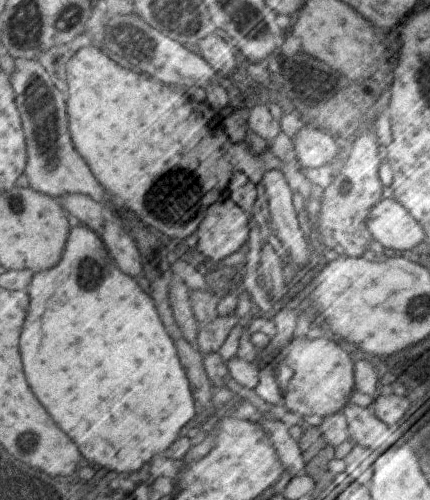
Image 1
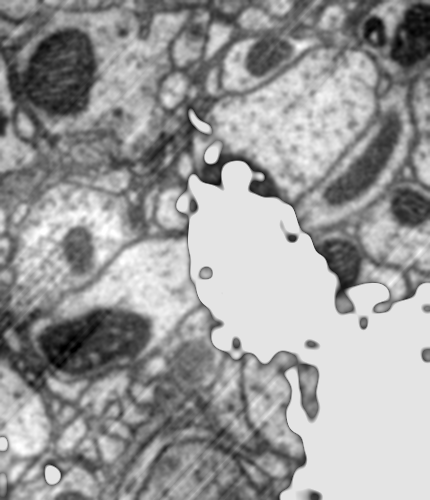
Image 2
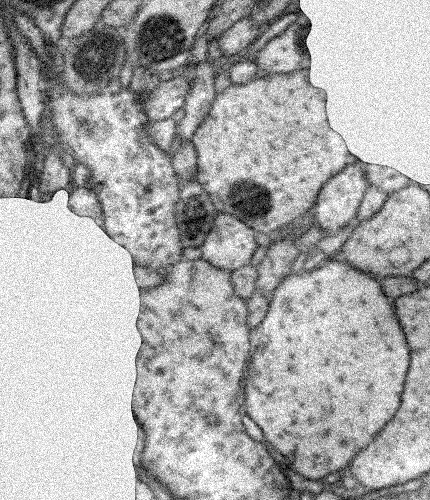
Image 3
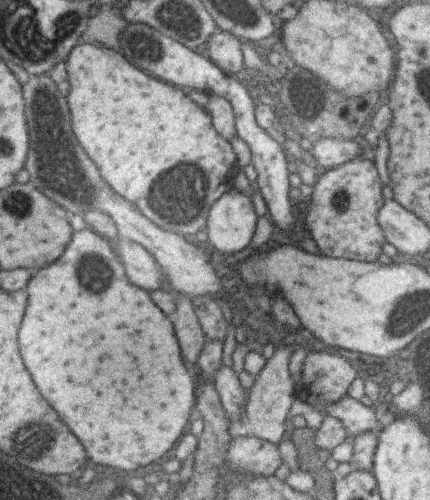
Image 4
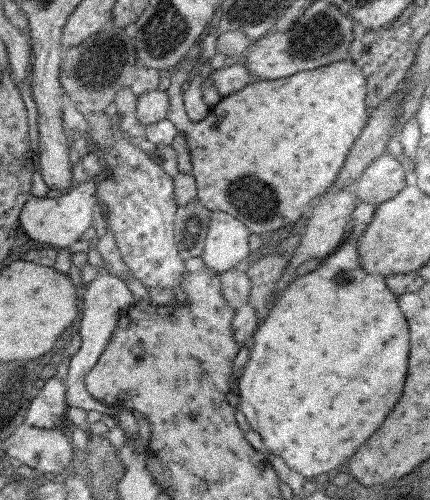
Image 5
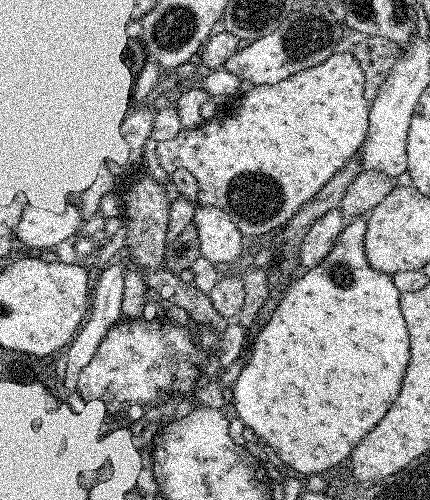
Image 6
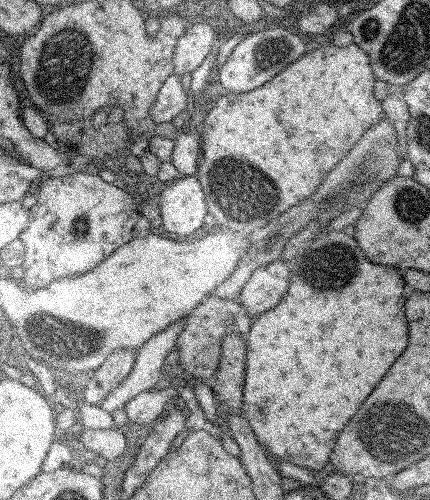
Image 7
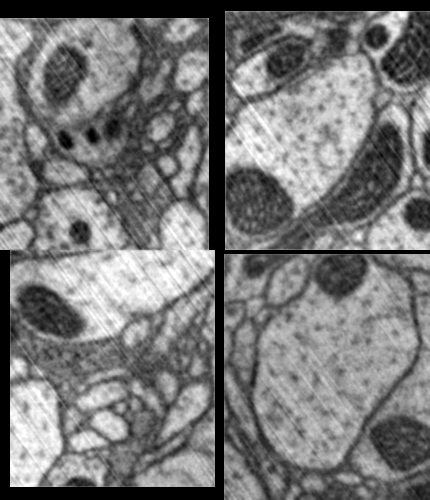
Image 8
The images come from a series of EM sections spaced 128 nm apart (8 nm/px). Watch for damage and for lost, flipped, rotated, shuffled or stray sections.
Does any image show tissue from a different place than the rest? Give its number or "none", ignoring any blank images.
none

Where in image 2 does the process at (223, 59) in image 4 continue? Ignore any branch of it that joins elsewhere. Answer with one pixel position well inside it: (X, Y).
(189, 48)

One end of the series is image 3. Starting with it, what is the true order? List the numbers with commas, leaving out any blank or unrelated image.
3, 5, 6, 1, 4, 8, 7, 2

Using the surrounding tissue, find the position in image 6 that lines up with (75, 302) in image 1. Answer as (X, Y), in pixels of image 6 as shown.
(354, 302)

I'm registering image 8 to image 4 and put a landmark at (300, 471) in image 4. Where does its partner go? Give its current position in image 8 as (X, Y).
(138, 457)

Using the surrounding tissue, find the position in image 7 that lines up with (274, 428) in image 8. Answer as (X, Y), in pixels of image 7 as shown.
(265, 425)

